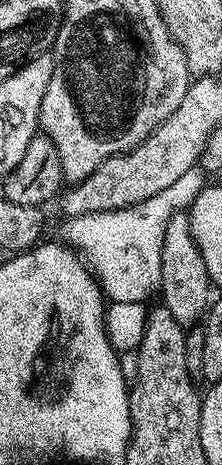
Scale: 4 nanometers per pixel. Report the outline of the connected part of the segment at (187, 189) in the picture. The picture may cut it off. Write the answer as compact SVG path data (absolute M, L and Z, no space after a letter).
M196 167L185 171L165 191L157 191L157 195L136 205L105 213L86 213L66 222L66 244L76 250L83 249L86 264L112 302L146 302L147 296L162 286L161 247L165 243L165 227L169 227L172 215L190 207L195 196L205 188L201 170Z

